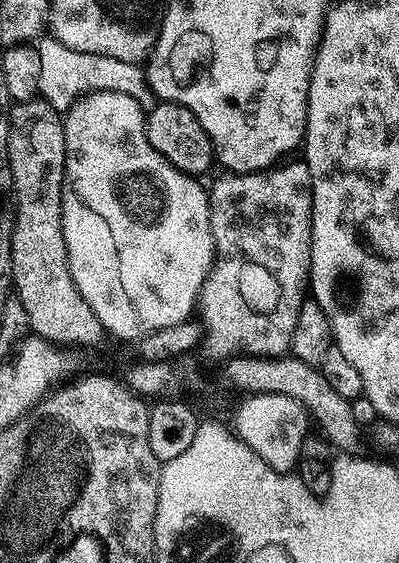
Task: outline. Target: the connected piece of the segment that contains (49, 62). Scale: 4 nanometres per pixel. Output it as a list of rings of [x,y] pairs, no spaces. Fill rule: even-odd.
[[[53,36],[43,37],[45,38],[36,45],[40,53],[38,92],[59,113],[68,111],[75,99],[90,91],[124,93],[136,100],[144,113],[153,111],[160,102],[147,83],[145,70],[139,64],[104,57],[102,54],[80,53],[78,50],[68,49]]]

